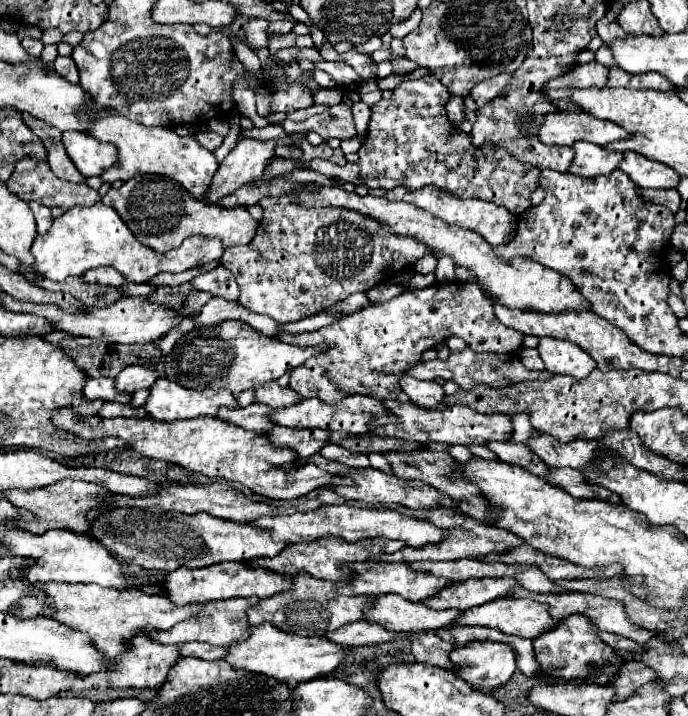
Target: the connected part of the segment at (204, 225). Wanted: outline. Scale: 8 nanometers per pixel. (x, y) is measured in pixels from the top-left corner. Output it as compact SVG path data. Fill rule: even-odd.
M135 176L135 178L127 180L121 188L111 188L105 196L99 196L95 192L95 198L91 200L91 204L95 200L101 200L103 204L113 206L117 210L117 214L121 216L121 220L127 224L127 228L131 228L131 232L135 234L135 238L143 246L153 248L155 252L167 252L171 248L177 248L177 246L181 246L181 242L187 236L195 236L195 234L219 236L219 240L223 242L225 248L229 248L229 244L231 246L245 246L245 244L249 244L253 240L255 230L259 226L259 222L255 218L251 218L251 214L245 208L241 208L241 206L237 206L237 208L221 208L217 204L199 202L179 182L167 180L167 176Z

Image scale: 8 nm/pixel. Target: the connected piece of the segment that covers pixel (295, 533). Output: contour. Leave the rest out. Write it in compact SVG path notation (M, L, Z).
M323 506L321 510L307 512L307 514L293 514L293 516L275 516L275 518L261 518L251 522L257 528L269 528L271 536L279 542L313 542L323 536L343 538L347 542L357 542L363 538L395 538L405 540L413 548L423 548L427 544L435 544L447 536L447 530L437 528L429 520L419 520L413 516L403 516L397 510L389 508L355 508L355 506Z

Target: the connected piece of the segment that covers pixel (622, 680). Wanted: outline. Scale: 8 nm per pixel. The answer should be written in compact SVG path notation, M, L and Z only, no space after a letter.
M629 660L623 664L619 676L613 682L613 688L617 690L619 700L631 698L643 684L655 682L655 672L647 668L647 664L639 664L639 660Z

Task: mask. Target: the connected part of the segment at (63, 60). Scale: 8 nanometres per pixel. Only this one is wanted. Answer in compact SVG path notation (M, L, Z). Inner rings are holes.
M57 56L57 60L53 62L53 68L69 82L77 82L79 76L77 76L77 66L75 62L69 58L69 56Z

